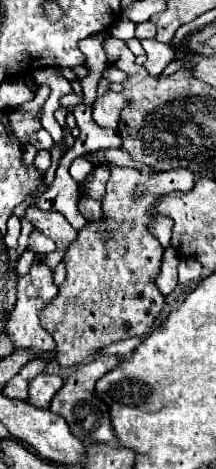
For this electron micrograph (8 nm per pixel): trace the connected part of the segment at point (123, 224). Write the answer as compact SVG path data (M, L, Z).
M111 168L111 178L107 180L107 192L101 198L101 208L105 220L89 222L85 228L79 230L77 238L69 244L65 254L67 264L67 278L63 286L59 286L59 294L43 308L41 312L41 326L53 336L56 342L55 360L61 366L79 366L88 362L89 356L99 352L101 348L127 340L133 336L147 336L155 326L159 312L163 310L165 296L155 286L155 276L161 268L163 248L153 238L149 230L149 222L153 218L145 218L145 214L153 214L157 202L175 190L189 192L193 188L195 174L187 168L175 168L169 172L153 172L147 174L145 170L133 168Z

